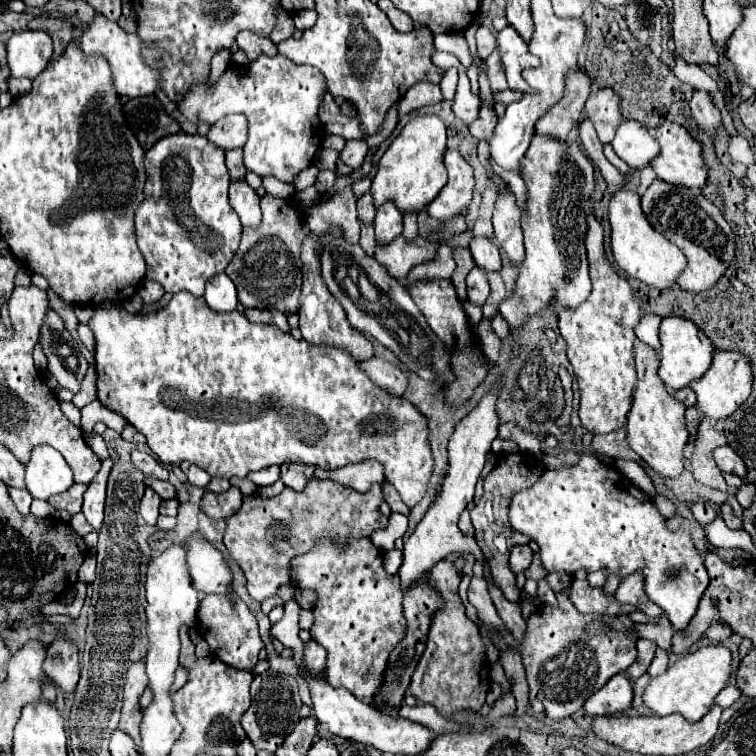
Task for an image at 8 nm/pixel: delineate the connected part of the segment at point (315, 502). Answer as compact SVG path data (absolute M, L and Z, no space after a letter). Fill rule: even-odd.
M310 479L300 493L286 487L276 497L248 495L242 499L242 507L226 521L224 545L248 579L250 597L264 601L276 595L276 589L282 583L292 581L290 559L308 553L318 537L330 537L338 543L346 543L348 537L370 537L376 529L384 529L388 517L380 513L380 503L380 483L372 485L368 493L358 493L350 487L340 487L340 483L316 479Z

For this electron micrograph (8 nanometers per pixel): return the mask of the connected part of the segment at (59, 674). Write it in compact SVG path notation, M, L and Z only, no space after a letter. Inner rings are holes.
M58 637L54 643L50 643L46 661L44 661L44 671L60 689L64 689L66 693L72 693L80 679L76 645L64 637Z

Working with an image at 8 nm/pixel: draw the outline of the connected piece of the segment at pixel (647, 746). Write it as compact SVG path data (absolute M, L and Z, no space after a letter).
M712 705L710 711L696 723L684 719L682 715L666 715L666 717L632 717L632 715L620 715L620 717L592 717L592 733L612 743L624 751L634 753L648 753L648 755L682 755L688 753L700 745L706 745L718 731L718 721L722 715L722 707Z

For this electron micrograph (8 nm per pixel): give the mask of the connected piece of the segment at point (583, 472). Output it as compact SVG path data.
M588 453L580 455L578 465L562 467L554 471L548 469L540 477L540 481L534 483L534 487L518 491L510 507L510 525L520 533L530 535L538 543L542 565L550 573L564 571L572 575L578 569L596 571L606 567L608 575L620 573L624 577L640 569L644 573L644 585L648 597L662 607L674 629L682 631L694 617L698 609L698 601L706 591L710 579L704 567L704 559L698 555L688 531L684 529L668 531L664 523L666 519L660 515L656 505L648 499L648 495L636 489L618 469L604 465L600 459Z

